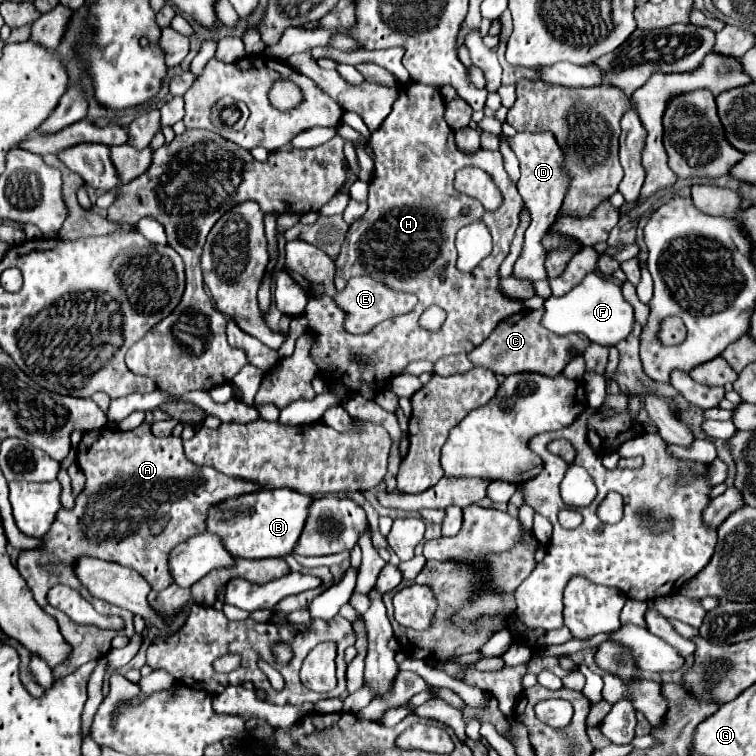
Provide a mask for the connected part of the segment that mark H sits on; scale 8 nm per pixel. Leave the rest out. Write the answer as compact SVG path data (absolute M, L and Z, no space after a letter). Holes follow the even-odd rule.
M414 81L400 85L392 113L382 127L370 135L368 145L374 153L376 171L368 183L368 211L352 223L342 253L336 259L338 291L342 291L354 275L372 275L394 291L414 293L418 297L416 307L406 315L382 321L370 333L354 335L344 331L342 323L346 315L336 307L332 297L322 295L308 301L306 319L314 333L310 355L322 359L322 363L334 363L330 371L320 371L320 377L346 385L350 391L356 391L362 381L380 391L388 379L396 377L412 361L426 359L436 363L440 357L452 353L468 353L478 347L502 319L524 309L524 301L510 299L500 291L500 265L510 253L524 199L506 173L500 151L478 149L474 153L462 153L456 147L454 131L444 121L444 109L446 105L438 87ZM466 165L482 167L488 173L502 173L502 209L488 213L478 199L466 199L466 195L454 191L454 173ZM464 207L472 209L468 217L462 215ZM472 221L486 223L494 239L494 249L472 273L462 273L456 269L454 239L458 229ZM442 271L446 271L446 281L440 281ZM430 305L438 305L446 311L446 321L438 331L428 331L418 323Z

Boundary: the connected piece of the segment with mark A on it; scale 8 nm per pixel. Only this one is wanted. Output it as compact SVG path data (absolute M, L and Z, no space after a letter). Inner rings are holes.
M142 423L134 431L126 433L110 427L86 431L78 445L76 461L86 475L86 489L76 497L76 507L72 511L62 509L54 527L50 529L50 535L44 537L44 547L38 551L20 553L16 563L20 575L34 593L36 603L42 609L46 605L46 613L58 619L64 641L73 646L66 663L53 669L52 675L56 681L70 675L88 661L104 657L110 651L110 641L114 635L134 635L134 627L108 631L96 625L78 625L62 615L58 609L50 607L50 603L46 601L46 593L58 583L70 585L76 591L86 593L86 587L82 587L82 583L78 583L78 579L74 579L72 575L74 557L90 555L104 561L116 561L120 565L132 567L136 573L146 577L152 589L166 589L174 581L168 571L170 551L188 537L206 531L208 509L230 497L240 497L262 489L262 485L254 481L230 477L212 467L200 467L192 463L182 451L182 439L174 435L156 437L150 423ZM132 497L136 501L136 507L132 507ZM152 501L158 503L158 515L152 515ZM162 513L170 513L172 519L162 535L152 537L148 533L148 527ZM128 527L134 527L134 531L128 531ZM122 531L126 533L120 535Z

